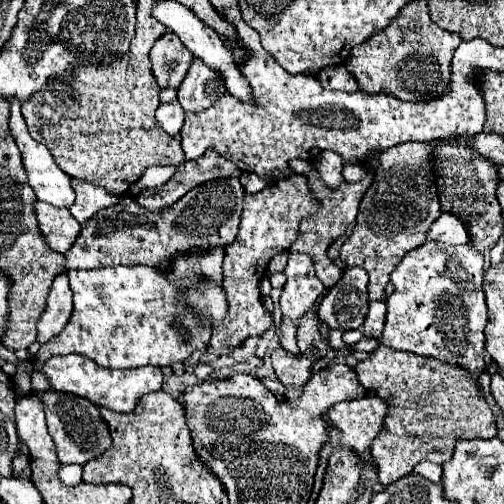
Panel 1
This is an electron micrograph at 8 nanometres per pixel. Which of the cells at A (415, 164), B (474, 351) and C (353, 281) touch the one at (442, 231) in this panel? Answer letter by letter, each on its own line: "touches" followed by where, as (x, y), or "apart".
A: touches (432, 224)
B: touches (448, 243)
C: apart

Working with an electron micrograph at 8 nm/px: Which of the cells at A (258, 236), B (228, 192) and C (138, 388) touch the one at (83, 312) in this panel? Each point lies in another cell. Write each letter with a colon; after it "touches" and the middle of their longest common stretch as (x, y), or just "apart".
A: touches (222, 264)
B: touches (146, 264)
C: touches (97, 363)

